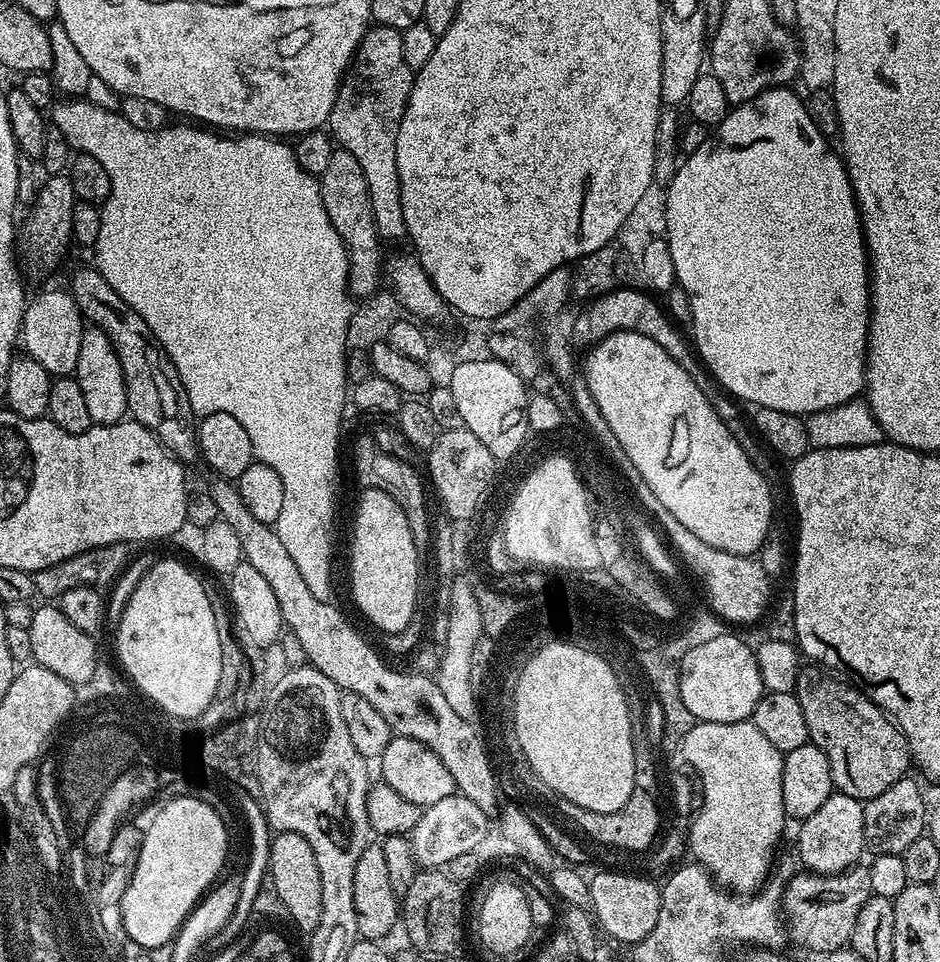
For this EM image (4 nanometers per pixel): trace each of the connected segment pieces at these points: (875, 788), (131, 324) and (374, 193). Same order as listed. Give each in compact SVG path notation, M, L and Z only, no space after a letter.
M804 666L796 679L795 693L798 706L802 706L802 714L806 718L810 743L818 746L818 750L826 754L826 762L830 762L832 787L836 792L867 802L878 798L878 794L882 794L882 790L887 790L889 786L894 786L894 782L905 779L907 772L904 771L910 768L908 739L897 728L895 719L882 711L855 684L847 679L826 674L825 669L819 666Z
M94 266L74 269L72 277L69 278L68 284L66 284L66 291L77 304L77 308L83 316L83 319L87 321L91 327L102 330L102 334L106 334L106 338L110 338L110 342L118 354L118 362L122 366L122 374L126 382L128 416L136 420L142 426L146 426L146 430L150 430L157 436L164 444L164 447L167 448L177 460L189 462L188 460L197 459L197 417L192 415L190 398L186 398L186 390L178 378L178 370L174 370L170 358L161 350L158 338L154 338L150 326L146 326L146 322L142 322L142 317L138 314L134 314L134 310L130 310L130 306L126 306L126 302L122 302L122 298L118 298L114 286L110 286L110 282L106 282L106 278L102 278L102 274Z
M385 24L369 27L360 39L352 63L344 73L336 101L326 125L333 141L354 154L362 174L366 174L366 190L370 194L370 210L381 241L404 240L406 222L402 218L402 190L398 186L398 126L408 105L414 70L406 66L402 55L401 29Z

